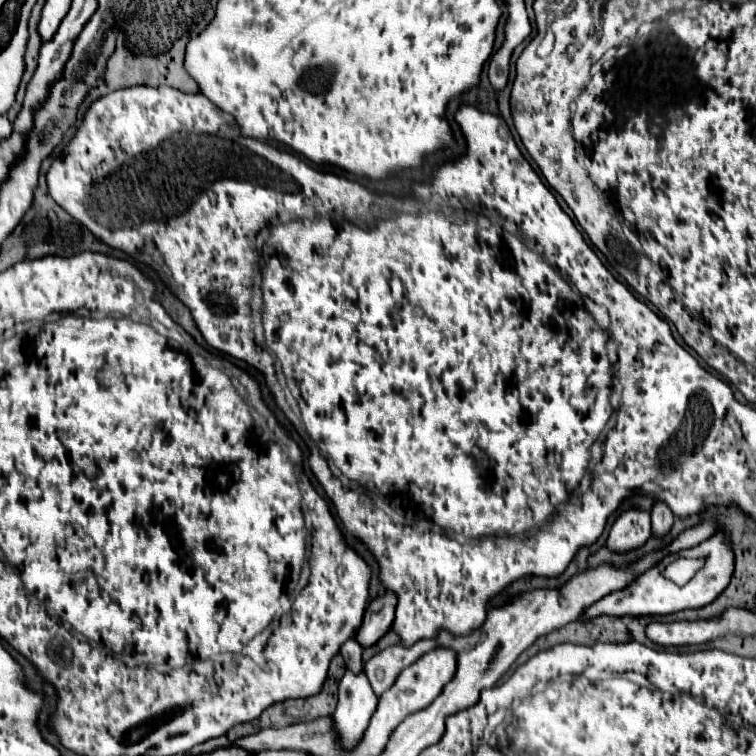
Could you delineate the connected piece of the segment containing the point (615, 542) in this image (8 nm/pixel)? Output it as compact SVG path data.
M625 510L611 526L607 546L615 552L627 552L639 548L651 536L651 516L647 510Z

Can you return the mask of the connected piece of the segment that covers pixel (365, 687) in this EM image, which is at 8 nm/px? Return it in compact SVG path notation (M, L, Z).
M351 670L339 682L339 704L333 714L335 728L341 732L341 744L351 748L367 730L369 718L377 708L377 694L373 692L365 672L353 674Z

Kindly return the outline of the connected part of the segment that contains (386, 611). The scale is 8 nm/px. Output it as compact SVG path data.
M391 590L371 600L371 604L365 610L363 624L355 636L355 640L363 648L377 644L391 630L391 624L395 618L395 606L397 606L397 596Z

